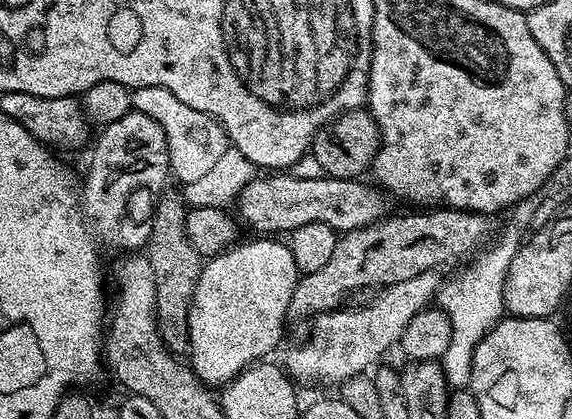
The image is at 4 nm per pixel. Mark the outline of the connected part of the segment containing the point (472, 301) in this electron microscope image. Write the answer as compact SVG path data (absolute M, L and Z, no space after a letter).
M545 191L533 192L528 198L509 209L505 217L506 229L502 237L459 276L445 281L438 289L436 297L437 307L446 313L448 322L452 326L452 342L448 342L448 350L440 358L440 366L446 375L446 383L451 389L469 388L472 378L472 354L476 354L476 346L490 332L491 328L504 316L504 278L512 258L521 250L523 241L527 239L532 228L532 214L536 214L540 202L547 198Z

